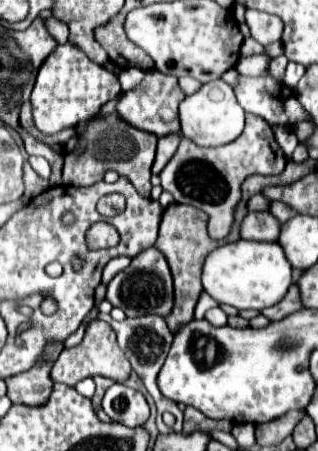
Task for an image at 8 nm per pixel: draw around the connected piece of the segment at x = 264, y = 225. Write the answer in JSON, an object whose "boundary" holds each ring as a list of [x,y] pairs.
{"boundary":[[[249,213],[241,223],[241,239],[253,241],[277,241],[281,223],[269,213]]]}

